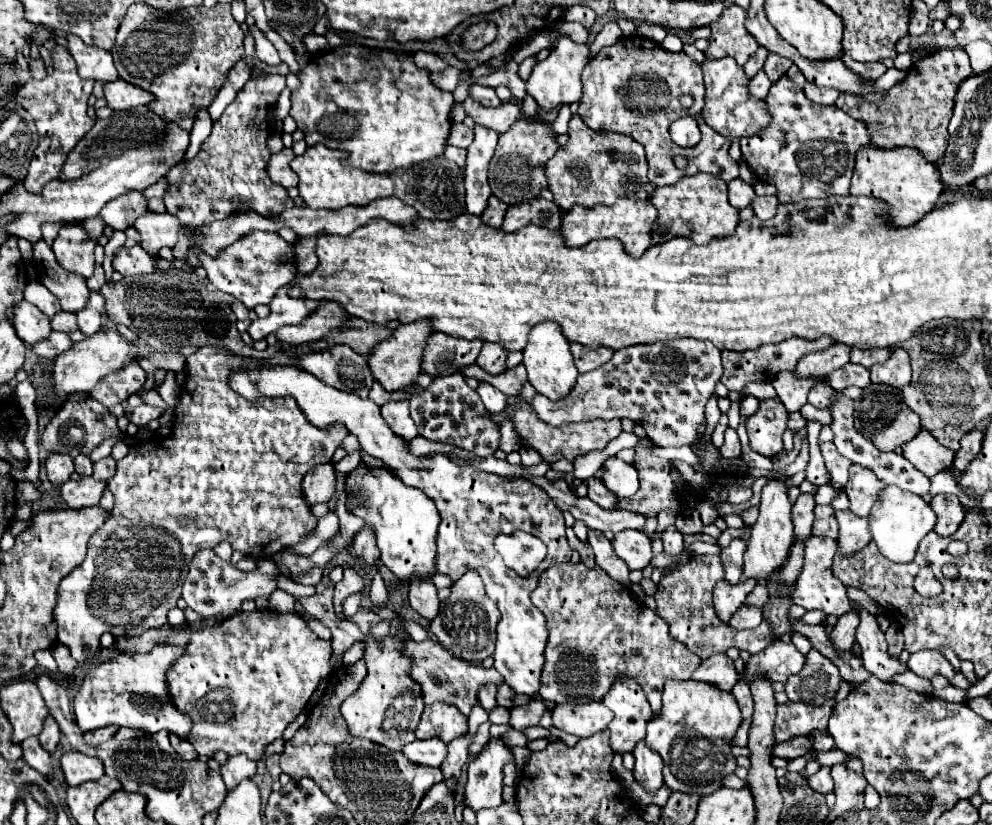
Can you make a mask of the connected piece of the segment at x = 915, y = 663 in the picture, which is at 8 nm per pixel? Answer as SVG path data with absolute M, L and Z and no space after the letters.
M919 650L919 652L911 654L907 666L911 672L915 672L917 676L923 676L923 678L933 678L935 674L943 674L957 688L969 688L971 686L961 672L953 670L949 660L939 650Z

